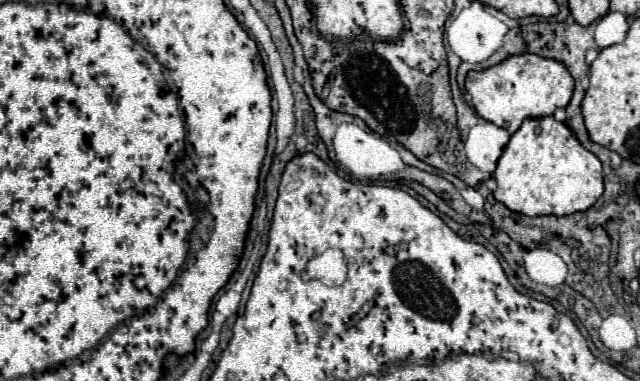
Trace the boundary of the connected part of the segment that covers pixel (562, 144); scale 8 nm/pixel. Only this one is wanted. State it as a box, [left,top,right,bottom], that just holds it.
[493,117,603,217]

